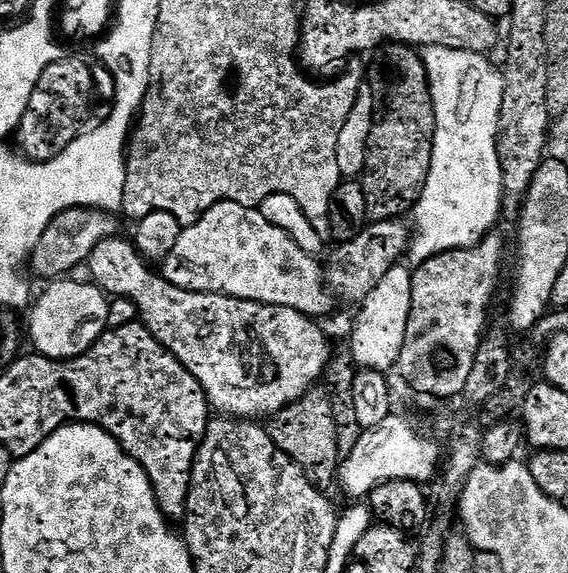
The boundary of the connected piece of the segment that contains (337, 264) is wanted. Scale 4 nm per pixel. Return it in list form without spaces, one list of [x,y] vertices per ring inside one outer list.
[[[404,219],[369,222],[355,238],[336,245],[337,249],[329,256],[329,265],[323,271],[327,287],[334,297],[362,302],[371,294],[371,290],[382,281],[387,271],[408,253],[411,243],[411,228]]]

